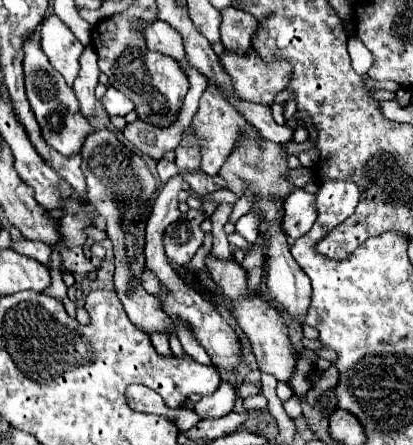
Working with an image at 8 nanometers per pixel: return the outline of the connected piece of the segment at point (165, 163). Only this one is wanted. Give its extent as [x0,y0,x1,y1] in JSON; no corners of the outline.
[157,158,181,184]

